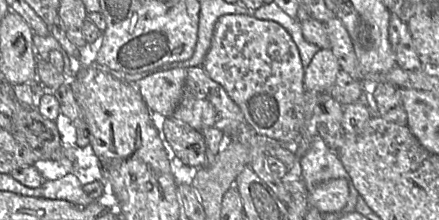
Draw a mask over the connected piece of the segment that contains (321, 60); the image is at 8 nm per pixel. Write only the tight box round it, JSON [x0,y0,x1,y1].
[304,48,340,93]

